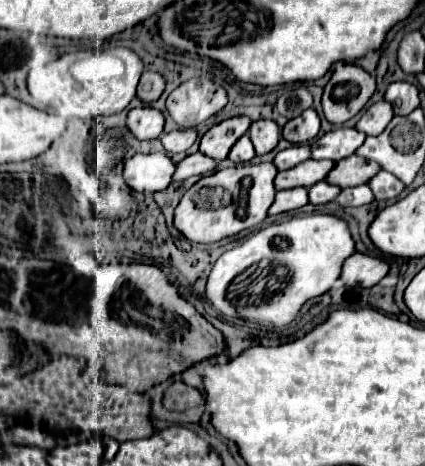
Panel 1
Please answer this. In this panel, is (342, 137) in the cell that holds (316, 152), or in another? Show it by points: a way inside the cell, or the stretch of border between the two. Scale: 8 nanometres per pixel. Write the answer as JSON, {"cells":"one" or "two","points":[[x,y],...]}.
{"cells":"one","points":[[325,152],[335,144]]}

